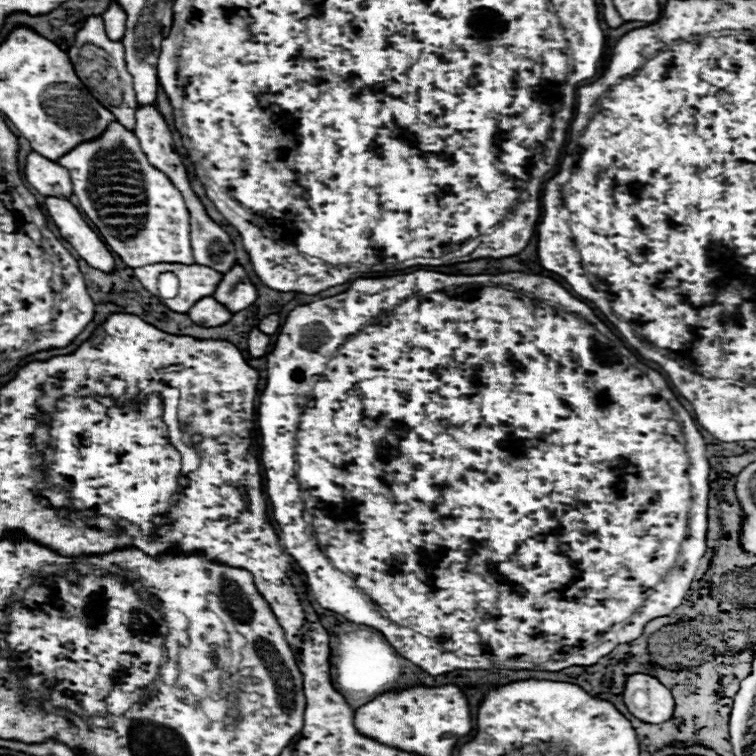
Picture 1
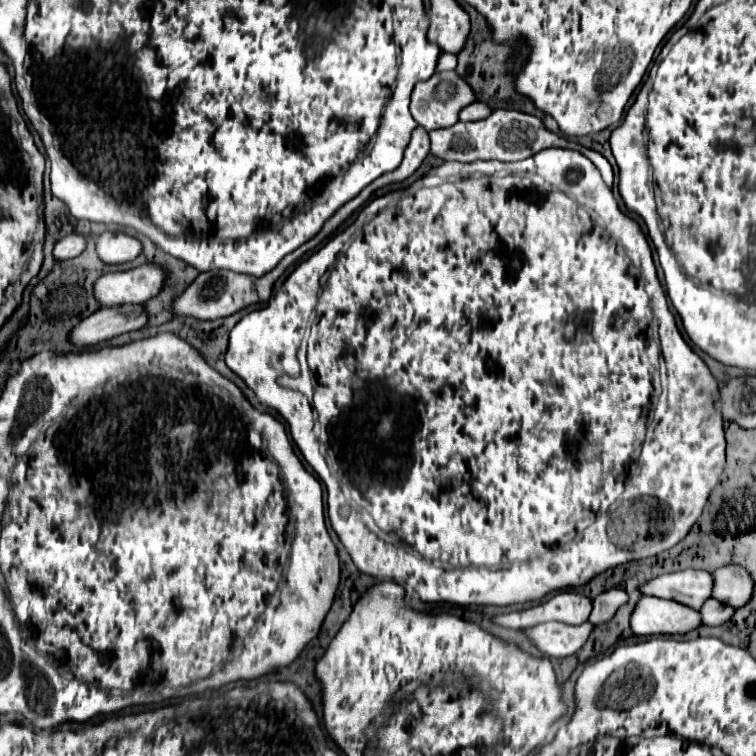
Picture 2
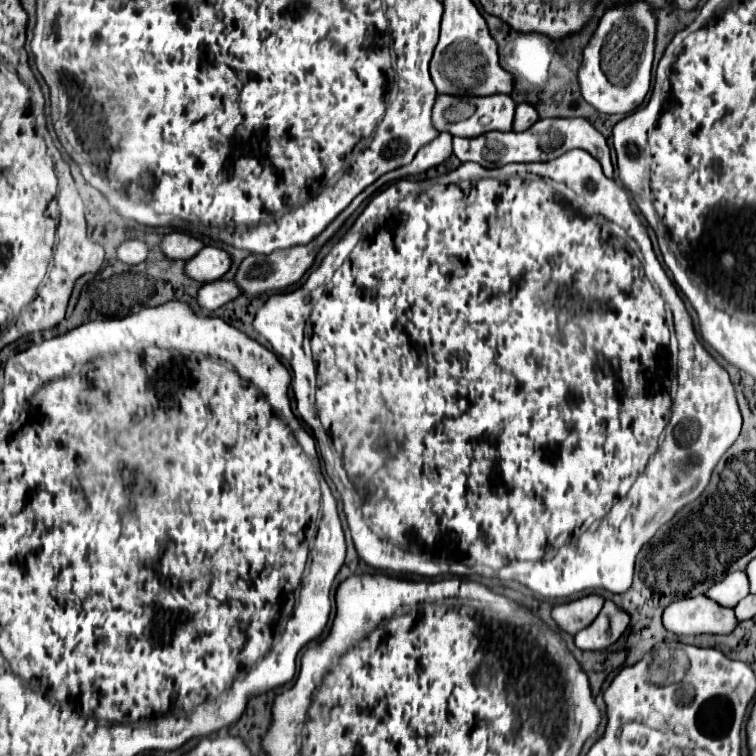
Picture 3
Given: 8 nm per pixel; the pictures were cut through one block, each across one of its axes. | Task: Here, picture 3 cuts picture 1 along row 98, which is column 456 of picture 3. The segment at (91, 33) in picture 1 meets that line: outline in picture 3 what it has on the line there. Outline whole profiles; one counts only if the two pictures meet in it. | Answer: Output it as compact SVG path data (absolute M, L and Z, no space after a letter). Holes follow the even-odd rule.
M494 94L484 98L460 98L460 96L438 96L432 112L434 126L440 132L450 132L452 136L464 136L464 138L476 138L480 134L492 132L492 130L512 130L512 116L516 110L516 102L506 94Z

